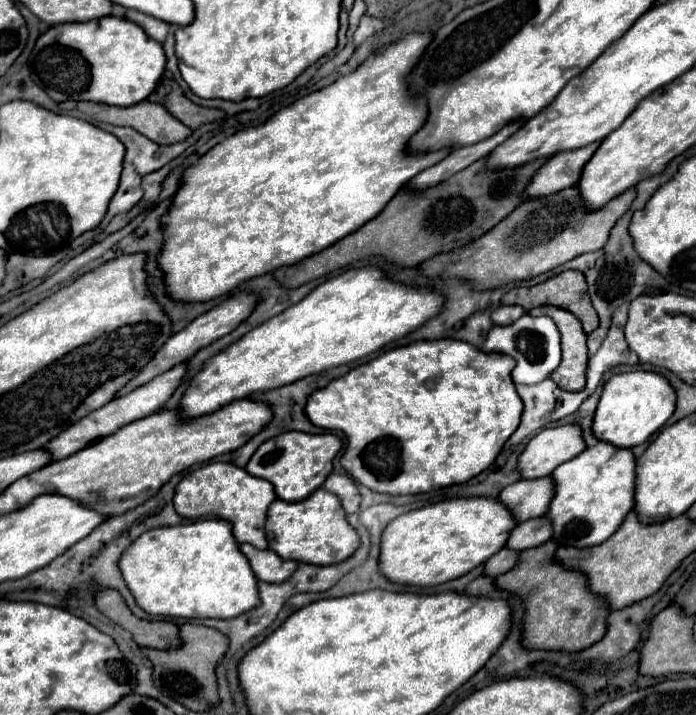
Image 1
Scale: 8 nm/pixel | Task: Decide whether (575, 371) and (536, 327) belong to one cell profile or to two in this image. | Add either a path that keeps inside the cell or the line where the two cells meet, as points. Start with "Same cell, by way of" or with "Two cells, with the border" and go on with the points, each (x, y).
Two cells, with the border (529, 313), (534, 317), (539, 317), (540, 315), (550, 316), (551, 320), (555, 321), (560, 332), (562, 360), (559, 367), (549, 378)

